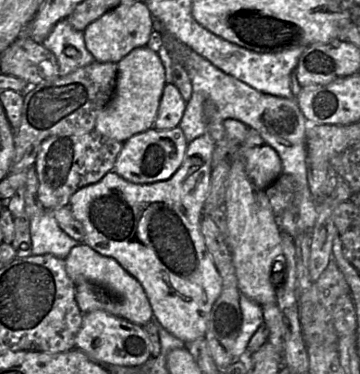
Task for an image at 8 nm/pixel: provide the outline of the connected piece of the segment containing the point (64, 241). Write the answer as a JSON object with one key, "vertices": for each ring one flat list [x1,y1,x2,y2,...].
{"vertices":[[51,211,31,218,29,228,33,255,51,254,64,260,74,246,81,244,60,228]]}

